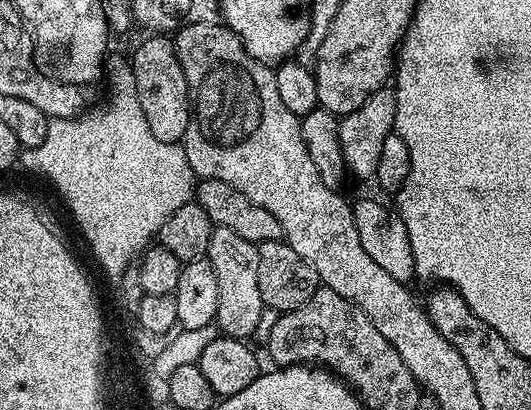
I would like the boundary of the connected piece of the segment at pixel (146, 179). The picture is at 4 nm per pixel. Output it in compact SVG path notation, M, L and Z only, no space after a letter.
M114 50L109 51L104 72L111 90L116 93L104 110L88 110L72 119L50 119L44 138L35 147L23 149L19 153L18 164L20 168L22 166L46 178L59 188L60 196L93 258L106 277L116 280L151 243L160 226L180 206L191 203L196 194L198 178L188 163L181 143L162 142L149 129L138 96L133 91L135 74L129 57Z

